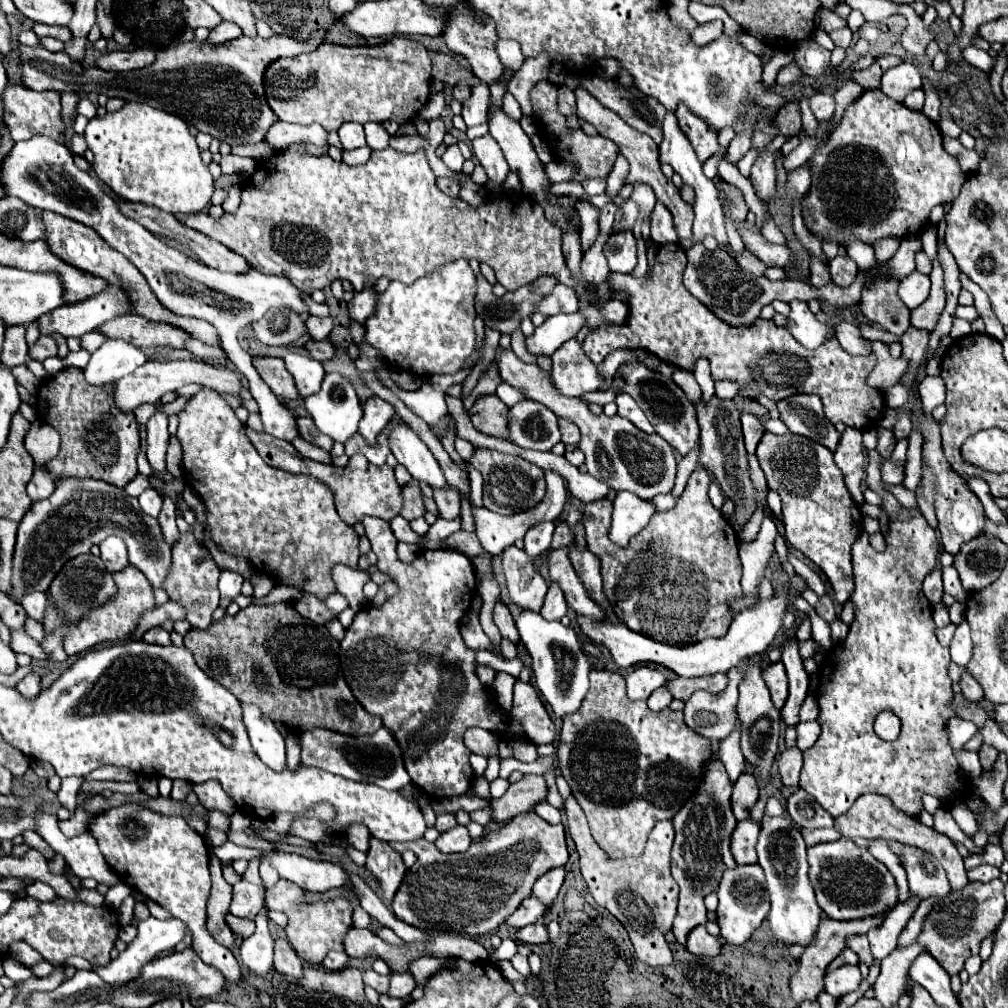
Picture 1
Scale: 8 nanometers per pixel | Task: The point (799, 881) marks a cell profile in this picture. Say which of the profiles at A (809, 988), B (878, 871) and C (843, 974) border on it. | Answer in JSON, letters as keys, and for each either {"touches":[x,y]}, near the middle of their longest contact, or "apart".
{"A":{"touches":[815,933]},"B":{"touches":[811,883]},"C":"apart"}

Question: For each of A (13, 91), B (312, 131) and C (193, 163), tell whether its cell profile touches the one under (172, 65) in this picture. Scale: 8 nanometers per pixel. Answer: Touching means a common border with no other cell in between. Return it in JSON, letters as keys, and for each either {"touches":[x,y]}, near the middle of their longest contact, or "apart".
{"A":{"touches":[40,90]},"B":{"touches":[269,129]},"C":{"touches":[160,109]}}

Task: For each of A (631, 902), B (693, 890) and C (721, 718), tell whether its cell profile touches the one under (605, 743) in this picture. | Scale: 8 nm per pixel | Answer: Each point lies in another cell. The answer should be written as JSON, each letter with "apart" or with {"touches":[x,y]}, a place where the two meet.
{"A":{"touches":[600,846]},"B":{"touches":[697,788]},"C":{"touches":[695,730]}}

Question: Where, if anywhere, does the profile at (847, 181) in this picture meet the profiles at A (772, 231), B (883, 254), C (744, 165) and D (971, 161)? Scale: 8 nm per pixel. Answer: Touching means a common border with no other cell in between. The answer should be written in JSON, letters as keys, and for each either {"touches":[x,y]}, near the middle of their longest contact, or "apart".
{"A":"apart","B":{"touches":[886,236]},"C":"apart","D":{"touches":[952,156]}}

